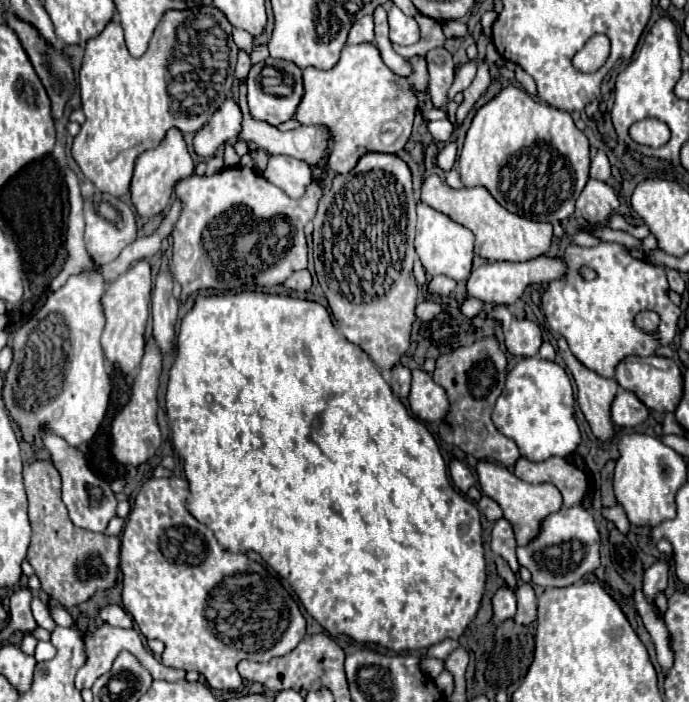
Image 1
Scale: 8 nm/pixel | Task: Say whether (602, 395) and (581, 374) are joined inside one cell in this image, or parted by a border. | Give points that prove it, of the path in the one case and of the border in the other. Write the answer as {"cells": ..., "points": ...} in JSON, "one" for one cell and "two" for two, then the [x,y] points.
{"cells":"one","points":[[587,389]]}

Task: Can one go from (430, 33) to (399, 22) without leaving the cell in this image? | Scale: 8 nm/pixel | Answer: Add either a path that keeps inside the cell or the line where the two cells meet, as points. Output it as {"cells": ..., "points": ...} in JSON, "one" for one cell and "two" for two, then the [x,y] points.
{"cells":"two","points":[[392,44],[399,44],[400,46],[411,46],[415,43],[418,43],[421,40],[421,30],[417,21]]}

